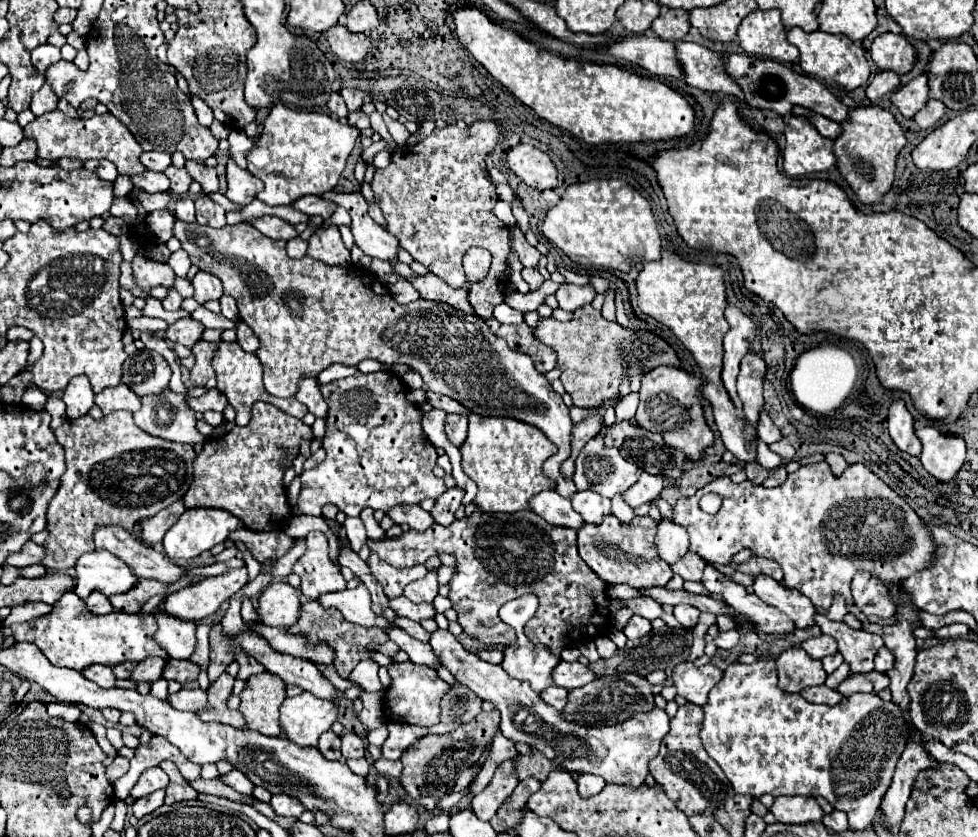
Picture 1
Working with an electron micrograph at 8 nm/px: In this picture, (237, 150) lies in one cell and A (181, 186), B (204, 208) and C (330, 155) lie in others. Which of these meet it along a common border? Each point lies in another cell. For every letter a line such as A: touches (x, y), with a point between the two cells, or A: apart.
A: apart
B: apart
C: touches (248, 153)

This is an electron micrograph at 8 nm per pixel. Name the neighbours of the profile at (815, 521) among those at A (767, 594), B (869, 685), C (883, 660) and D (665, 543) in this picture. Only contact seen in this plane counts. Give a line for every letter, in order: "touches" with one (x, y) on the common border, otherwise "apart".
A: touches (802, 594)
B: touches (889, 680)
C: touches (893, 657)
D: touches (686, 532)

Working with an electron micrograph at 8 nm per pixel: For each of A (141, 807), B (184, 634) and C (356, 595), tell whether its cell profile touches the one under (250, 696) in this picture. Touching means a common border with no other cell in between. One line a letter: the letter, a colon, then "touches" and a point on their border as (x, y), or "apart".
A: apart
B: apart
C: apart

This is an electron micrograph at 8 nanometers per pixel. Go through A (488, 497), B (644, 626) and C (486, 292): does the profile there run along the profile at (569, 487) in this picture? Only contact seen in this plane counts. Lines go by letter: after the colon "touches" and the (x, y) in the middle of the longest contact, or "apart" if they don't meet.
A: touches (534, 426)
B: apart
C: touches (480, 316)

